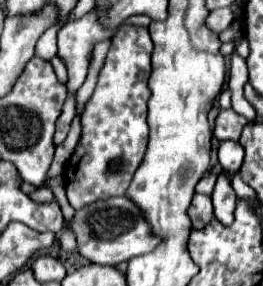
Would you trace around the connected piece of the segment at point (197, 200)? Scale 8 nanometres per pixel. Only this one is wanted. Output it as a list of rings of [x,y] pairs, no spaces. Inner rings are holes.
[[[196,194],[188,212],[190,212],[190,218],[192,218],[192,226],[194,228],[204,228],[214,218],[214,208],[212,208],[210,196]]]

